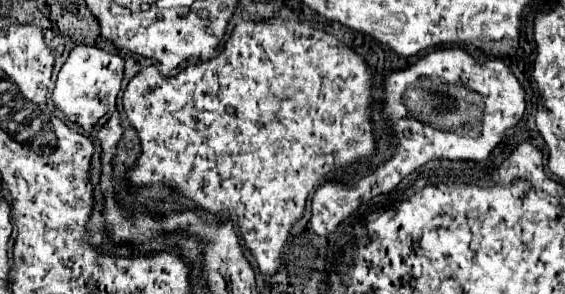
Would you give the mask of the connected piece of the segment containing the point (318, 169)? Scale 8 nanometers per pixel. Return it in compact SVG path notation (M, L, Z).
M269 20L269 22L259 22L259 24L241 22L235 26L235 30L233 30L229 42L223 46L221 54L217 58L209 60L207 64L185 68L183 72L179 72L173 78L165 78L155 70L155 66L147 66L129 82L129 86L123 94L123 110L129 118L129 122L133 124L133 128L139 132L141 148L143 148L135 170L129 172L129 180L131 180L131 184L137 184L137 186L143 186L143 184L171 186L171 188L183 192L185 196L189 196L195 204L203 206L211 214L217 214L223 210L229 210L231 214L235 214L237 222L239 222L241 236L245 240L245 246L253 252L253 256L259 264L259 270L263 274L271 276L279 268L279 250L285 246L291 226L297 220L301 220L301 216L303 216L307 194L315 186L319 186L333 170L351 166L357 160L373 154L375 138L373 138L371 120L369 120L369 114L371 114L371 88L369 86L371 86L371 72L369 72L367 64L363 62L363 58L357 56L351 48L337 42L331 34L325 34L321 30L315 30L311 26L291 22L291 20Z

